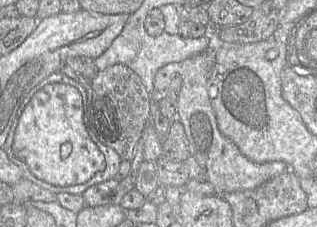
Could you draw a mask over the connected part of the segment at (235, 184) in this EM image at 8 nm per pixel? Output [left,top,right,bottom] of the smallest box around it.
[154,43,289,195]

